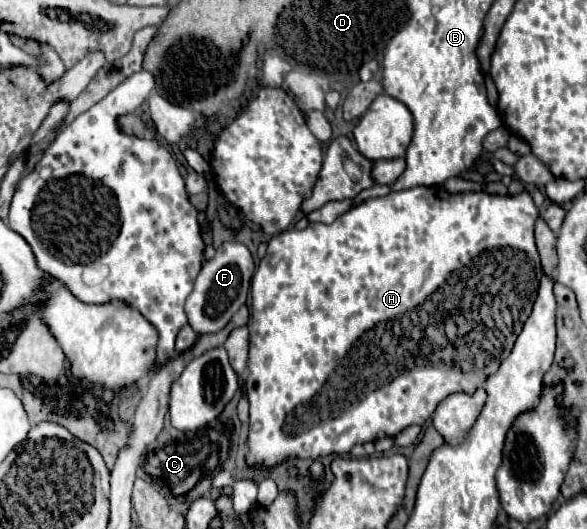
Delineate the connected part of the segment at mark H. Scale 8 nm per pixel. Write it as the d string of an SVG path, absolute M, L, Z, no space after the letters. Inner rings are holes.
M435 185L391 191L385 197L369 201L351 207L331 225L309 223L303 231L287 229L275 235L267 245L267 255L261 259L259 271L255 271L251 279L251 319L247 323L251 347L247 363L249 375L245 379L249 399L249 451L245 455L245 465L249 469L271 469L289 457L317 459L325 455L345 455L357 443L373 443L381 435L393 437L409 425L423 425L445 397L453 393L473 395L475 389L483 387L485 379L493 375L511 353L513 343L531 313L543 271L533 239L533 225L539 211L529 193L523 191L515 197L491 195L485 191L453 195ZM479 299L499 299L499 307L493 305L495 309L485 311L485 303Z

